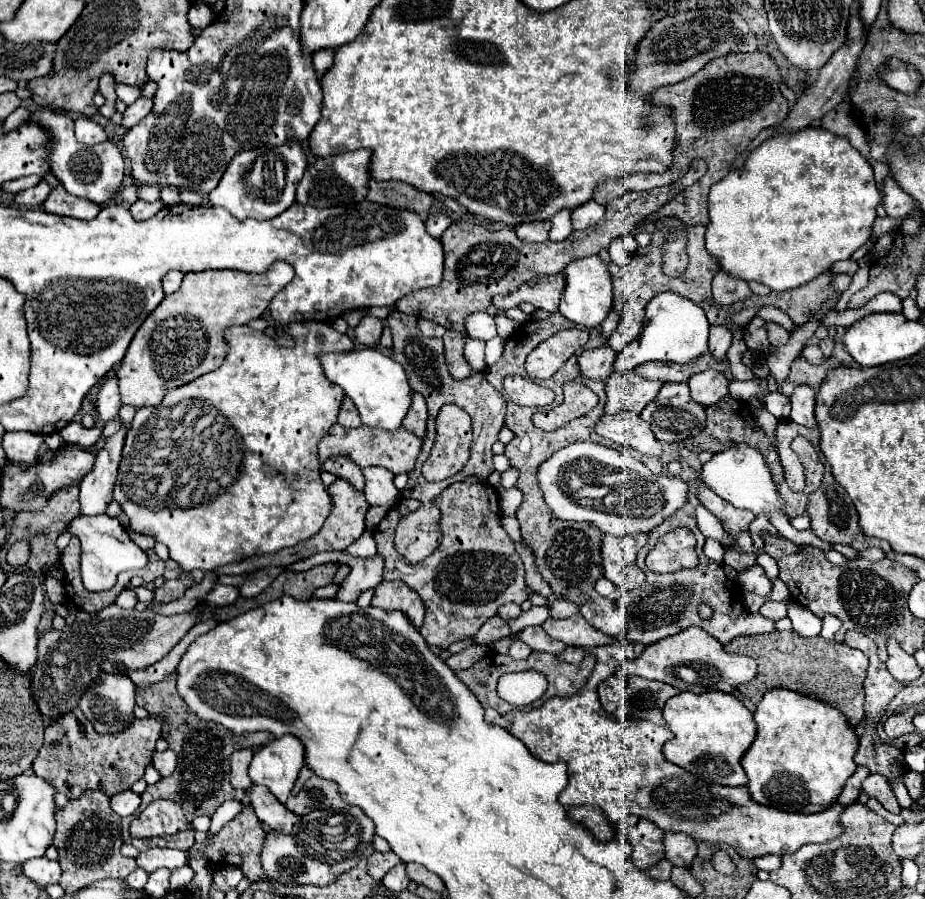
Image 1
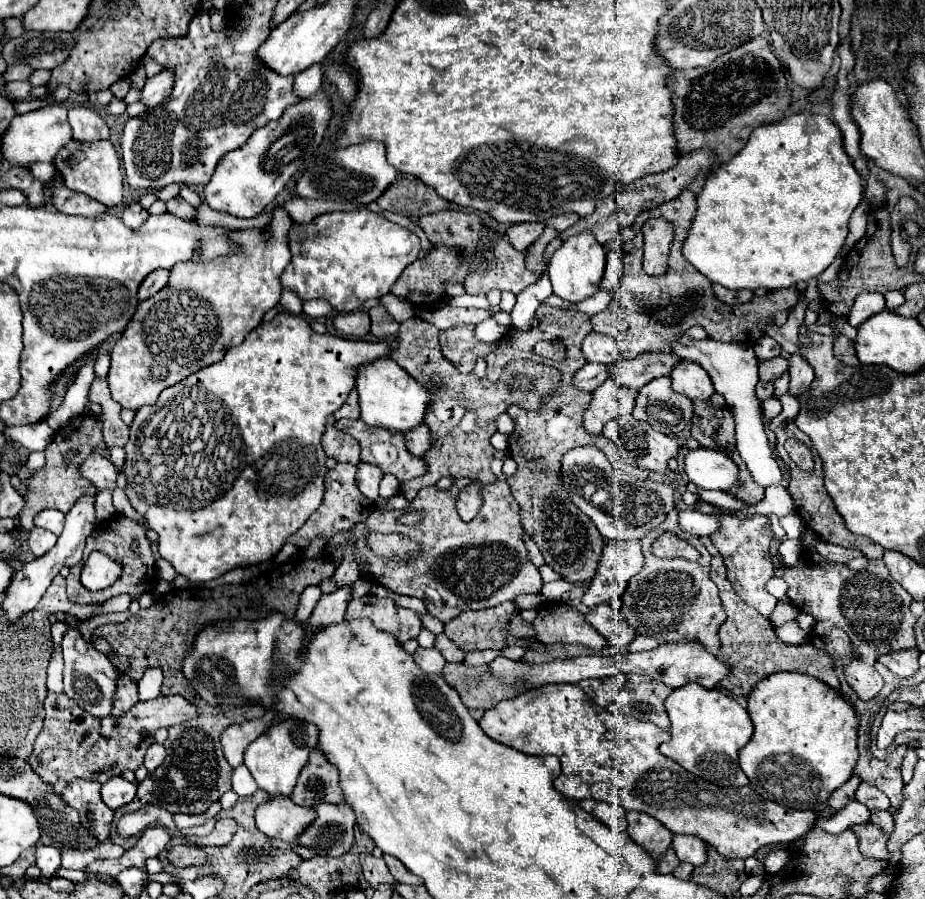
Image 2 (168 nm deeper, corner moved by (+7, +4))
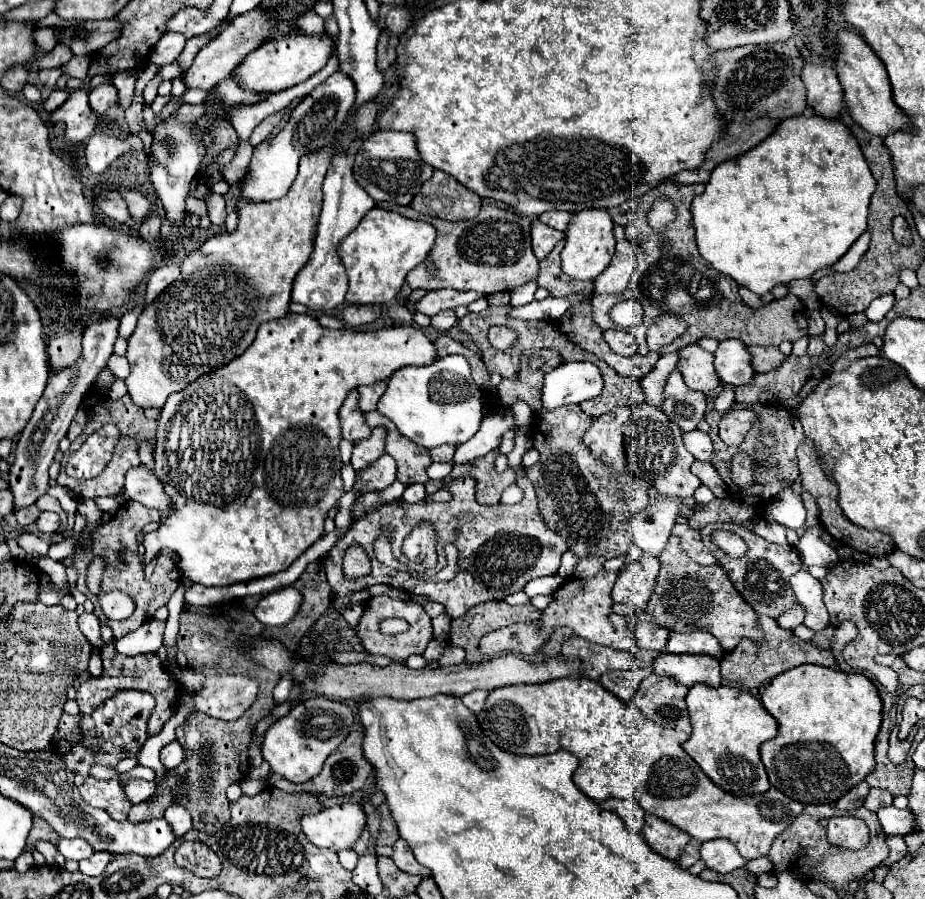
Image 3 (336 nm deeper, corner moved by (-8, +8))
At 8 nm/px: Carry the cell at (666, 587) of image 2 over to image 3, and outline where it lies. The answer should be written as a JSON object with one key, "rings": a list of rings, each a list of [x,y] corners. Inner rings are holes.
{"rings":[[[671,535],[667,547],[659,555],[661,571],[655,579],[653,595],[647,603],[645,613],[669,631],[707,631],[711,633],[725,651],[737,647],[743,637],[761,639],[755,611],[741,599],[729,581],[727,573],[719,565],[699,565],[687,559],[679,549],[679,537]]]}

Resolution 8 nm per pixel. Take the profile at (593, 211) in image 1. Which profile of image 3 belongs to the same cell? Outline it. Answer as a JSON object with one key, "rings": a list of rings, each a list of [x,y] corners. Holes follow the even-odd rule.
{"rings":[[[551,211],[551,213],[543,213],[539,219],[543,223],[547,223],[549,227],[557,229],[557,231],[567,231],[569,223],[571,223],[571,213],[563,213],[563,211]]]}

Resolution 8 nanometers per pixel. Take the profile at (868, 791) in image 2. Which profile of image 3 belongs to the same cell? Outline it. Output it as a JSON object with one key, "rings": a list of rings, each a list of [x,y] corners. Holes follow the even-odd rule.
{"rings":[[[871,789],[865,799],[865,807],[871,811],[877,811],[879,807],[885,807],[891,803],[893,803],[893,795],[889,791],[881,791],[881,789]]]}

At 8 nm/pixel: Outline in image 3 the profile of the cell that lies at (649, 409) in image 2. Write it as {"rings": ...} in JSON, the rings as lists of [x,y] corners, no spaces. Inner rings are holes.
{"rings":[[[675,369],[663,389],[663,403],[661,411],[681,429],[681,431],[693,431],[697,423],[705,415],[705,401],[707,397],[699,391],[689,389],[683,383],[683,375],[679,369]]]}

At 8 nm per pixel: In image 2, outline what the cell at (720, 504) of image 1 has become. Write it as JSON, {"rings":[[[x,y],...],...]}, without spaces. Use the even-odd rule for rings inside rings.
{"rings":[[[724,515],[724,517],[720,517],[720,529],[710,535],[714,547],[724,557],[726,577],[732,583],[734,591],[764,617],[770,617],[772,609],[778,603],[778,599],[772,597],[764,587],[776,569],[770,561],[770,555],[768,555],[772,537],[774,537],[774,533],[770,529],[770,519],[764,515],[756,515],[750,519],[742,519],[742,521],[732,515]]]}

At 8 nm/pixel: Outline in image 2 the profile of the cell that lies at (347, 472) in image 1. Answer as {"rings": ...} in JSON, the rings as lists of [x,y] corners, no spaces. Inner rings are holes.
{"rings":[[[332,419],[326,425],[322,447],[324,447],[324,451],[326,451],[328,457],[334,457],[340,463],[352,463],[352,465],[360,463],[360,459],[358,459],[360,445],[356,443],[354,437],[350,437],[348,433],[336,429]]]}

